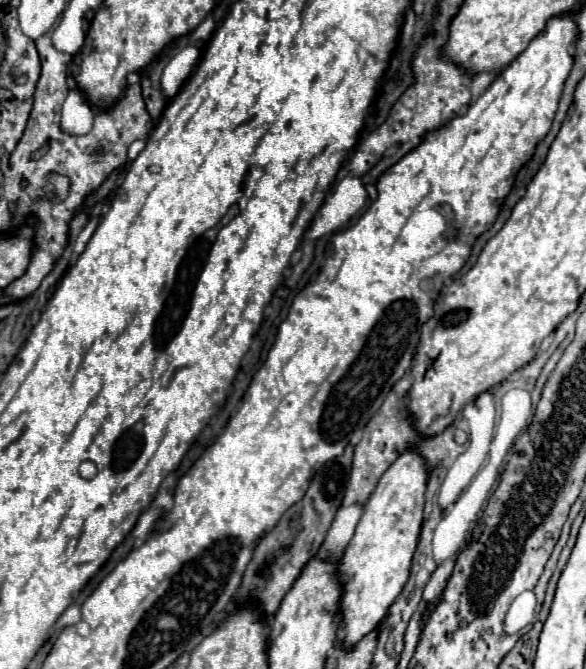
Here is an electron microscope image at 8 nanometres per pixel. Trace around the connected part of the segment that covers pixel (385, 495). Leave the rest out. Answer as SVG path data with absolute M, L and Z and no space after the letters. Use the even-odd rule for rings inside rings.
M406 450L384 472L376 490L368 498L364 516L360 518L354 538L346 546L340 560L340 582L344 586L340 608L346 630L344 642L348 648L382 622L388 606L398 598L404 584L408 582L412 556L418 546L424 518L426 484L426 460L418 452Z

